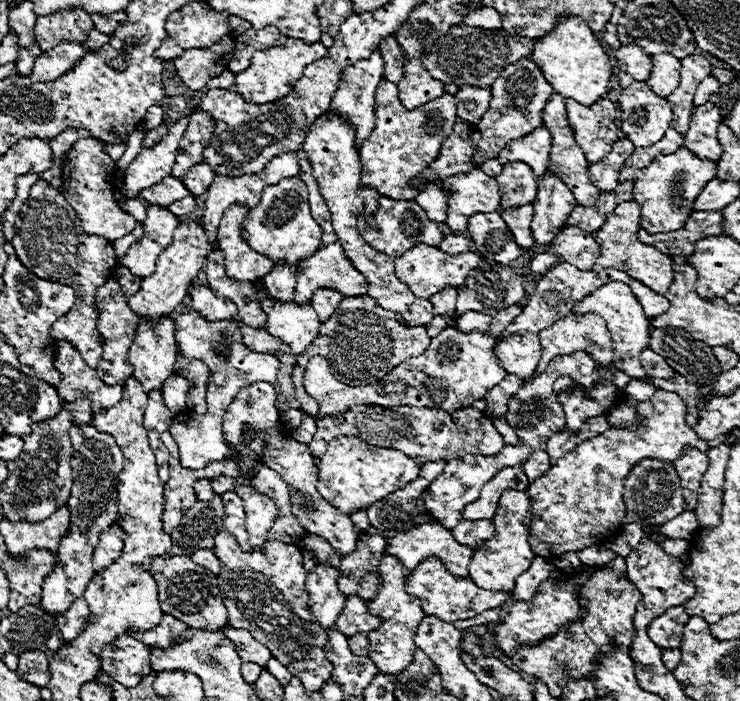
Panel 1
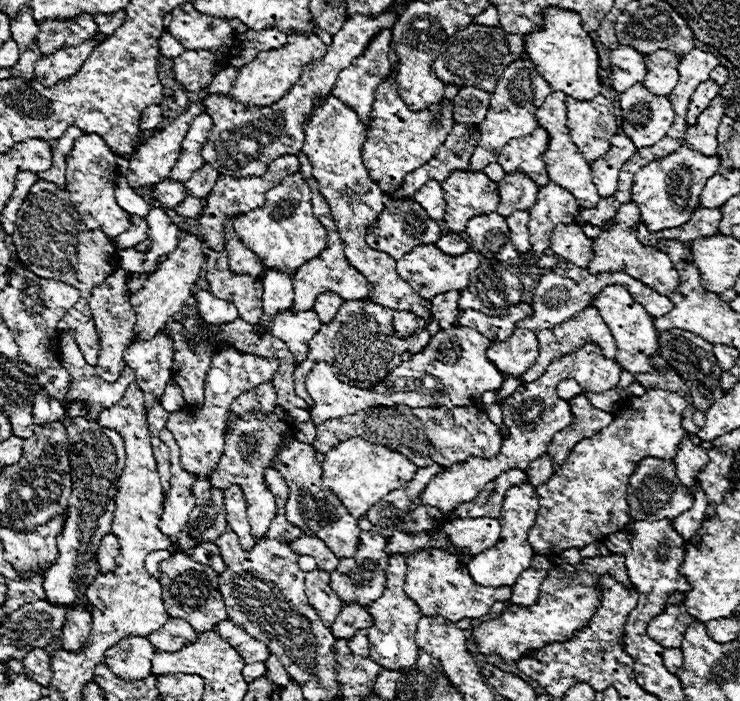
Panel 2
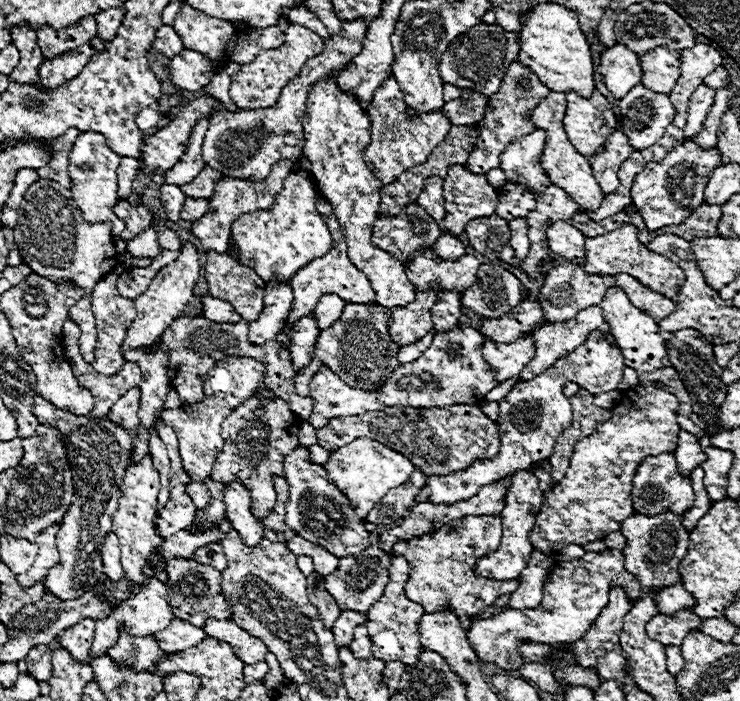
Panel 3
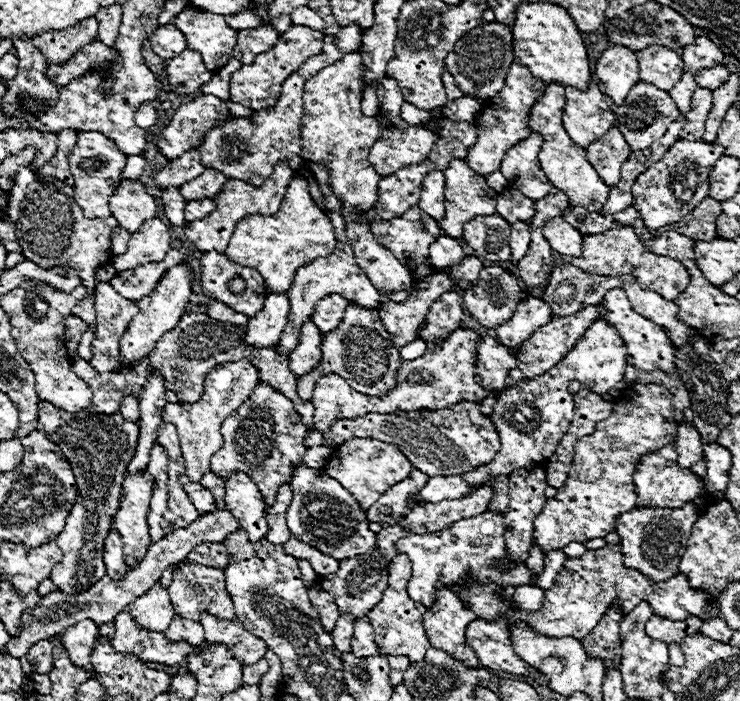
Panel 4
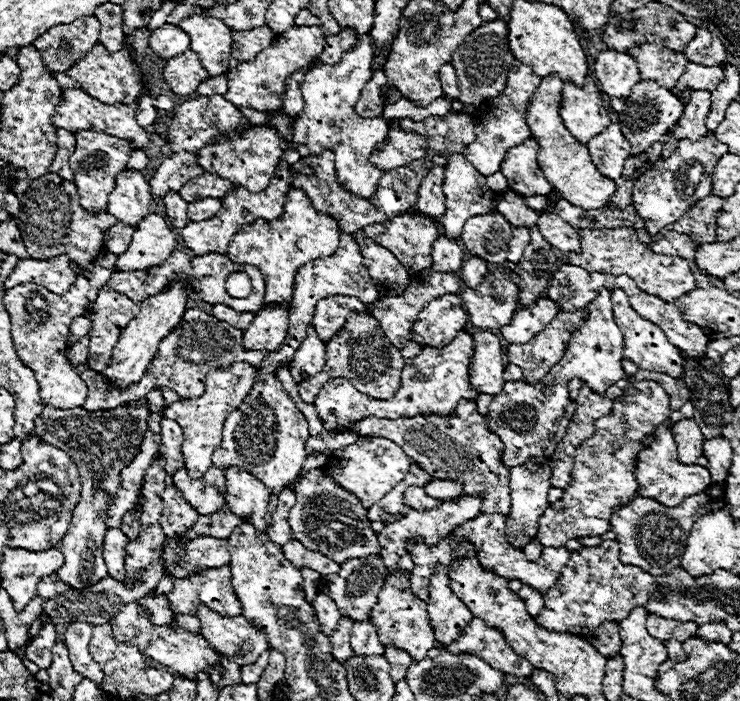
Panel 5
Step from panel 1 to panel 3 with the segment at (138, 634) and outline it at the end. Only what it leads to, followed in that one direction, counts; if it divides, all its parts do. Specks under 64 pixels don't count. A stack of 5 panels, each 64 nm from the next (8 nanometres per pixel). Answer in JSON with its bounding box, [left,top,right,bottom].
[154,618,206,652]

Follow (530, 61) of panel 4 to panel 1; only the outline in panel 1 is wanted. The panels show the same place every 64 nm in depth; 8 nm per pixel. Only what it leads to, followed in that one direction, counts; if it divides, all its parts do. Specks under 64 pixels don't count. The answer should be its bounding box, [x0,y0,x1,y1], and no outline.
[530,18,612,106]

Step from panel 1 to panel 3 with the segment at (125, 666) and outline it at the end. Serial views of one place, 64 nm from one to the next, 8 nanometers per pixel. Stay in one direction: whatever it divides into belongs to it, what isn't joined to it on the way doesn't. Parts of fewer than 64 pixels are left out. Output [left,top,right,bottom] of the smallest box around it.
[108,636,164,672]

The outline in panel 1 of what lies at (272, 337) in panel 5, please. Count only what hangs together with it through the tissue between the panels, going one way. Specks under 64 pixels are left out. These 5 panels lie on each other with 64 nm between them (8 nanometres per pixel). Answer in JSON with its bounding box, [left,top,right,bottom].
[264,262,298,300]

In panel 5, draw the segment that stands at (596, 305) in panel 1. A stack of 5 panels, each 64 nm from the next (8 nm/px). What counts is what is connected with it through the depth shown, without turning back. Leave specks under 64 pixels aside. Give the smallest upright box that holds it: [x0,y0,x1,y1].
[610,288,682,378]

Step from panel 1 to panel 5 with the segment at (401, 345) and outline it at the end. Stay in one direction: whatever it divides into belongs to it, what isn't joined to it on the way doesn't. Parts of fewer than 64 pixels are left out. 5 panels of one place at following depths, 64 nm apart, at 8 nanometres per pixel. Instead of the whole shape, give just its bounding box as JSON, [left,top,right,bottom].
[298,312,404,403]

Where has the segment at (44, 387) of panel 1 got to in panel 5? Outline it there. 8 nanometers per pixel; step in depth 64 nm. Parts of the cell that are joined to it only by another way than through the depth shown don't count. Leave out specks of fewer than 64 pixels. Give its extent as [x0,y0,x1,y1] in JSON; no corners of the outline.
[36,402,146,590]

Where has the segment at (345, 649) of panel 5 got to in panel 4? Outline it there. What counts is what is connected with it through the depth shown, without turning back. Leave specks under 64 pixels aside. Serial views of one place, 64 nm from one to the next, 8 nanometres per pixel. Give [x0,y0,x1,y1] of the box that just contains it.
[332,614,358,656]

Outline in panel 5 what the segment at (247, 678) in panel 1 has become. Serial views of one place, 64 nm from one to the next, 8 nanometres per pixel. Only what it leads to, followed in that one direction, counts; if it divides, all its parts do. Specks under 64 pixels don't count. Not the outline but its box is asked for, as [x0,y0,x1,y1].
[242,652,268,684]

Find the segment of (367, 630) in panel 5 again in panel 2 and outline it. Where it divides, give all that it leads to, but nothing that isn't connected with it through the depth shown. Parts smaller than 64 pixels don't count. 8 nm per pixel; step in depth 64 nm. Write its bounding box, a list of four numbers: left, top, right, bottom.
[348,632,370,656]

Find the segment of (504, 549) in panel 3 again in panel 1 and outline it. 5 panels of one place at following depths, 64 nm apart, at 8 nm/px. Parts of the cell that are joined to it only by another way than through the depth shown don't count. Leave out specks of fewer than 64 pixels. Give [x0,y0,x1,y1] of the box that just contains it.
[468,490,534,592]

